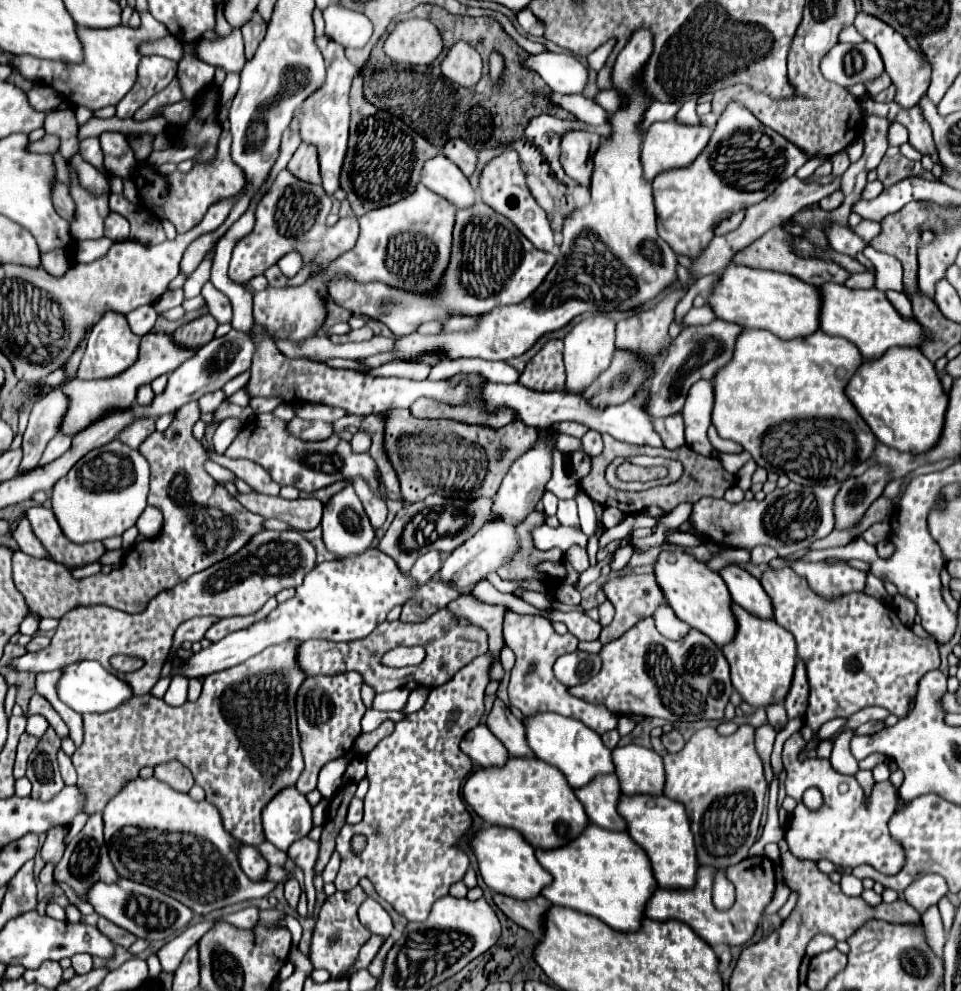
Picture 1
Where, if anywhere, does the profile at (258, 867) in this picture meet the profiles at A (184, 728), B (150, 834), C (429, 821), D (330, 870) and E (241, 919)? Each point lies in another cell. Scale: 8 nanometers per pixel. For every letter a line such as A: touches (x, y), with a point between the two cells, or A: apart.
A: touches (251, 845)
B: touches (242, 868)
C: apart
D: apart
E: apart

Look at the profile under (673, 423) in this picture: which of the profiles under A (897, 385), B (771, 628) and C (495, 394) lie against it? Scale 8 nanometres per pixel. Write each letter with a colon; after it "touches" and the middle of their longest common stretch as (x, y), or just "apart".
A: apart
B: apart
C: touches (656, 431)

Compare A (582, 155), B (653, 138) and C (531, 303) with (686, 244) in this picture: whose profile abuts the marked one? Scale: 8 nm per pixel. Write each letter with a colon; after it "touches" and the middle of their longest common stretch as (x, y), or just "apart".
A: apart
B: touches (687, 165)
C: touches (656, 223)

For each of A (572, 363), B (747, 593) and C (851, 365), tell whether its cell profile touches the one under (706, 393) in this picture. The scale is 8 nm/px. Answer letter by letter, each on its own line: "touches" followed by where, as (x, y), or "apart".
A: apart
B: apart
C: touches (713, 401)

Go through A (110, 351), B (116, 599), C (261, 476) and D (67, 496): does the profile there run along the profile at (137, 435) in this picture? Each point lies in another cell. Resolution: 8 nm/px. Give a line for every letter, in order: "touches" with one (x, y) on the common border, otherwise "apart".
A: apart
B: touches (145, 439)
C: apart
D: touches (127, 445)

